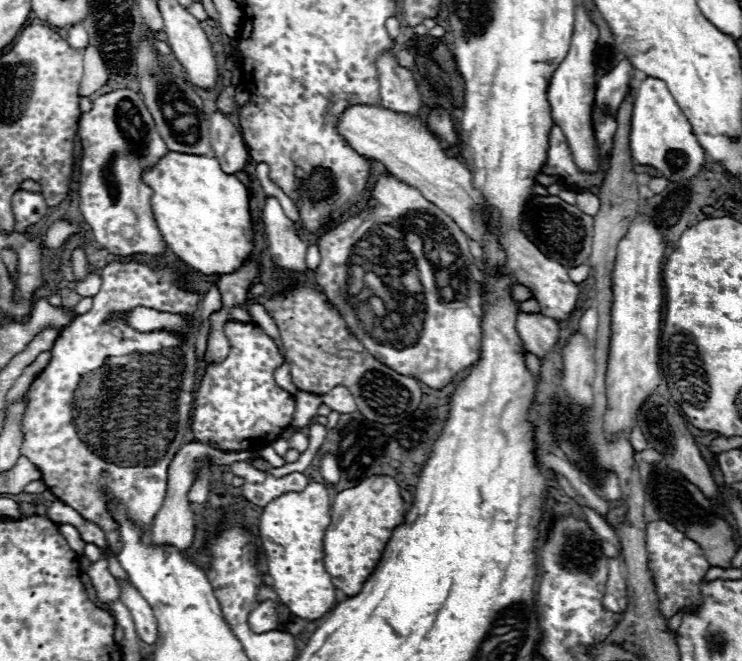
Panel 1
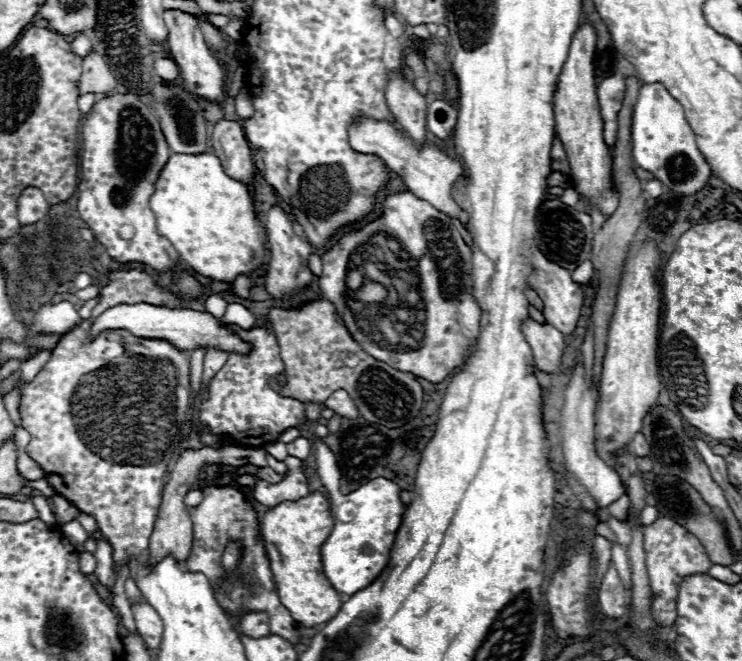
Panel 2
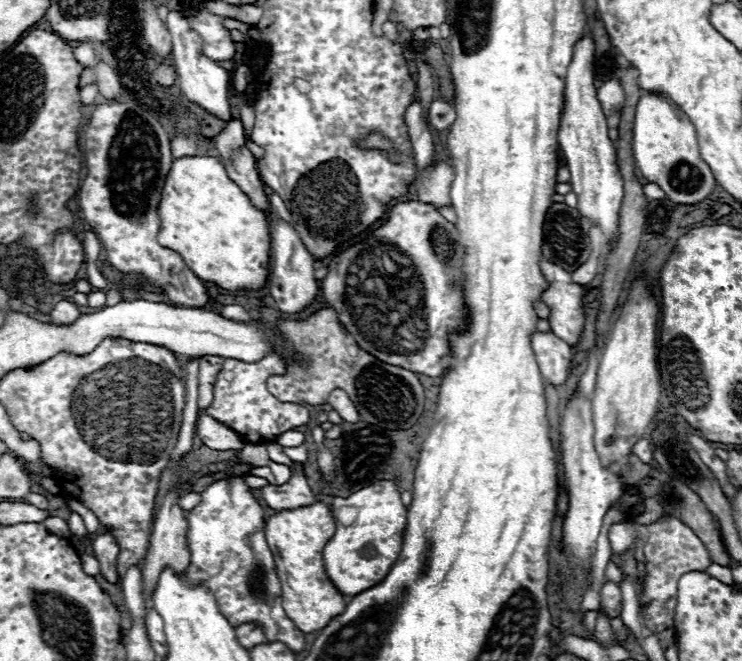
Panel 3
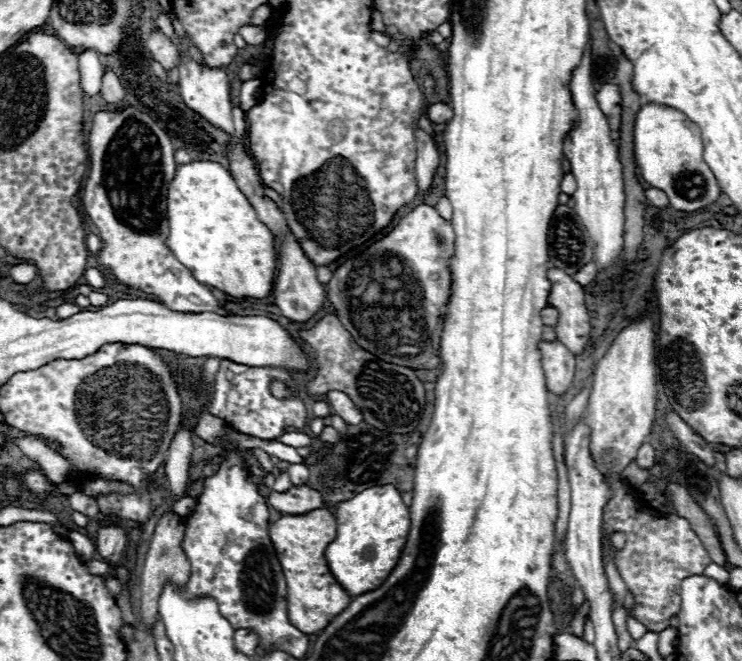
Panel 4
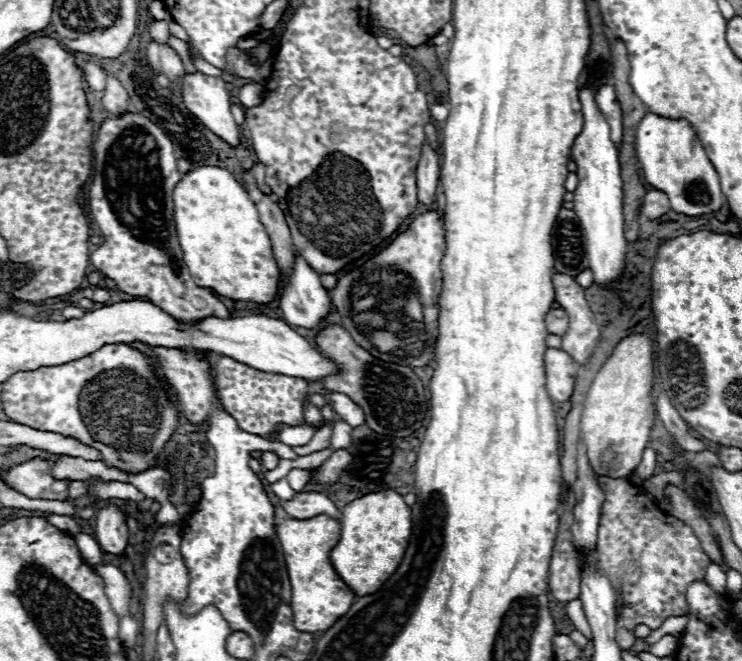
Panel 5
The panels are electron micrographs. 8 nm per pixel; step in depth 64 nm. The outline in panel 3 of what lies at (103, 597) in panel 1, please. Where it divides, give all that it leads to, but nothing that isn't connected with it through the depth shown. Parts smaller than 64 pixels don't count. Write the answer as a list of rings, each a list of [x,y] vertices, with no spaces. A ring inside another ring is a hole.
[[[108,532],[98,534],[98,538],[94,538],[92,542],[92,552],[96,556],[96,560],[100,562],[100,574],[114,584],[118,574],[116,574],[116,556],[118,556],[118,544],[114,540],[114,536],[110,536]]]

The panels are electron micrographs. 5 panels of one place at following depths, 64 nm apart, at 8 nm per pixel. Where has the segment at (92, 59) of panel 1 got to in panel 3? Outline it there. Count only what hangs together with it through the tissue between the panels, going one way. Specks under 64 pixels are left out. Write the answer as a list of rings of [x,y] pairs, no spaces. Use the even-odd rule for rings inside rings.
[[[98,60],[94,68],[84,68],[84,72],[80,74],[80,88],[86,86],[86,84],[96,84],[98,86],[98,92],[102,96],[106,96],[108,100],[118,98],[120,96],[120,90],[122,90],[118,76],[102,60]]]

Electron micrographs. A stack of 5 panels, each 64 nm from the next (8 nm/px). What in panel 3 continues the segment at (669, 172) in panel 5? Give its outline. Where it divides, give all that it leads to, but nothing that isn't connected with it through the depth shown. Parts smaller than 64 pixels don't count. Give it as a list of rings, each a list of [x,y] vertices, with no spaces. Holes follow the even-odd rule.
[[[646,92],[640,96],[632,128],[632,152],[636,168],[656,182],[674,204],[696,204],[714,188],[714,174],[700,158],[698,136],[688,116],[666,94]]]

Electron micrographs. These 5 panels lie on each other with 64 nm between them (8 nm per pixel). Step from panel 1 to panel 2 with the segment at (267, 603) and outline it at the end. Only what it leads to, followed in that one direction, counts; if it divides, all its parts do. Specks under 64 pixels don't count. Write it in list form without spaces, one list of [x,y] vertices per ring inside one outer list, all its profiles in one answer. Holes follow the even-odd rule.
[[[252,612],[252,614],[246,614],[242,618],[242,630],[244,634],[248,636],[264,636],[270,632],[270,624],[268,624],[268,614],[266,612]]]

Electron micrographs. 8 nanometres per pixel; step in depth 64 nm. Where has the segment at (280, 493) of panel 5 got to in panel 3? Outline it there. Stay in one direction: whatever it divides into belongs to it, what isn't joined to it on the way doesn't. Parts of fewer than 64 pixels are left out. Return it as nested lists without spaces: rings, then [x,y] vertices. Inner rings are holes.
[[[268,462],[268,466],[272,468],[274,476],[276,476],[276,484],[284,484],[290,478],[290,468],[286,464],[276,464],[276,462]]]

